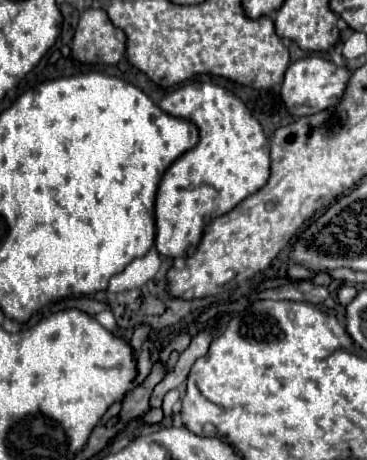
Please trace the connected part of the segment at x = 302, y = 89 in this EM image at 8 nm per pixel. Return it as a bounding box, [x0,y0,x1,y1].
[281,56,351,118]

